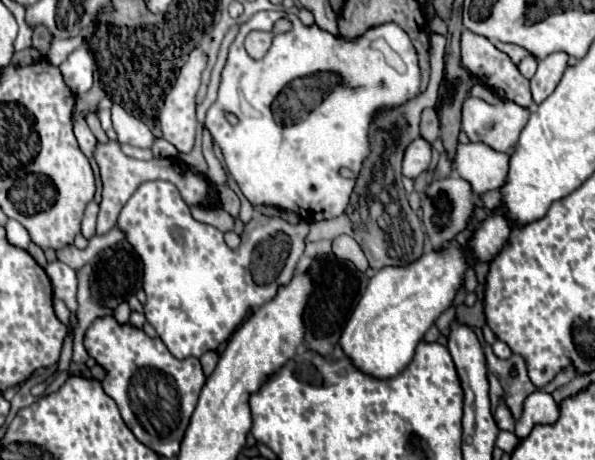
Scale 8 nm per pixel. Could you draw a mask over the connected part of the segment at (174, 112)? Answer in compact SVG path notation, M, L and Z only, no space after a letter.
M195 46L189 52L187 64L181 66L179 76L177 76L175 84L171 86L169 94L165 96L163 108L159 112L159 124L161 124L163 138L167 142L171 142L179 152L191 152L193 142L195 142L195 130L197 130L197 118L195 118L195 106L197 106L197 102L195 102L195 98L197 98L197 90L199 90L201 74L203 74L205 66L207 66L207 54L203 52L201 46Z

